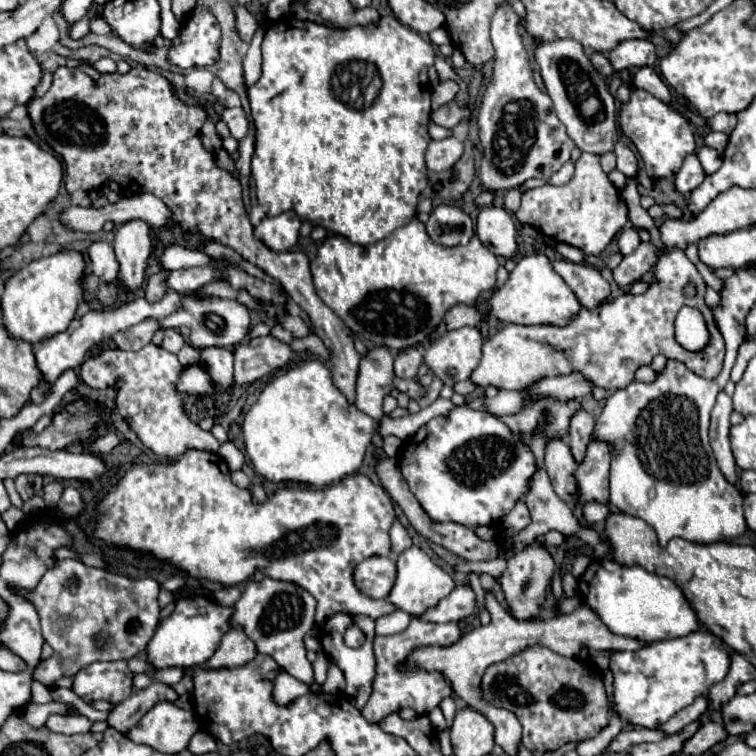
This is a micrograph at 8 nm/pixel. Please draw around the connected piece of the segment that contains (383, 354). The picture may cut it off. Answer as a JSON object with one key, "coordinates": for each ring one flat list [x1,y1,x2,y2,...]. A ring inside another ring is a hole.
{"coordinates":[[374,347,360,361,360,375,356,383,354,405,376,421,384,417,382,401,394,389,392,365,394,365,394,353,388,351,386,347]]}

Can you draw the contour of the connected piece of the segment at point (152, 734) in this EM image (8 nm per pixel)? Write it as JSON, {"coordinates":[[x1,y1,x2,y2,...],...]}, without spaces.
{"coordinates":[[158,703,126,733,126,737,150,745,160,753,180,753,188,747,188,741,198,729,200,721,194,711,180,709,174,703]]}

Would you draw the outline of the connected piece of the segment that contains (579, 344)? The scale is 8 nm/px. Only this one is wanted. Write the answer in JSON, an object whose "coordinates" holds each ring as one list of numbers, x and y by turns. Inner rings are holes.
{"coordinates":[[674,249,668,251,660,257,660,261,656,263,654,269,654,277,656,281,648,285,648,291,642,295,630,295,624,293,612,301,606,301,594,309,586,309,582,307,580,313,576,317,570,319,568,325,558,327,558,325,504,325,500,331,496,331,482,349,482,361,476,367,476,371,472,373,472,381,480,387,488,387,494,385,498,389,526,389,538,381,542,381,544,377,558,377,558,375,568,375,572,371,582,373,592,385,596,387,604,387,606,391,618,391,628,387,634,381,634,373,638,367,642,365,650,365,652,359,656,355,664,355,668,359,676,359,686,363,686,367,690,371,694,371,696,375,704,377,704,379,714,379,720,369,722,369,722,361,724,361,724,339,722,333,716,327,712,309,704,303,704,293,706,293,706,283,702,279,702,275,698,273,698,269,690,263,690,259,684,255,684,251],[686,283,694,283,698,289,696,297,684,297,682,289],[680,307,702,307,702,315,706,319,706,325,712,333,712,341,710,345,702,351,702,353,690,353,686,349,682,349,676,339,674,339,674,319,680,311]]}

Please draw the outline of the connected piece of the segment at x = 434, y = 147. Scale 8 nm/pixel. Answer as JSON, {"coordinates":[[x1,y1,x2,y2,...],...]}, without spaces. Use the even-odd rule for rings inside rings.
{"coordinates":[[442,139,442,141,430,141,428,151,426,151,426,165,430,171,446,171,454,167,454,163,462,157,464,145,454,139]]}

